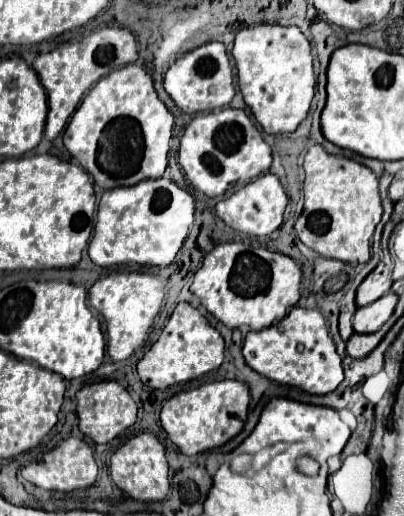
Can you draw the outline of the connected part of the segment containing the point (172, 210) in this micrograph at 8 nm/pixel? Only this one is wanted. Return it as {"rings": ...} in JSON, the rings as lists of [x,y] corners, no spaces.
{"rings":[[[146,179],[132,187],[104,191],[96,227],[88,245],[94,265],[110,267],[122,263],[166,267],[178,255],[194,221],[194,199],[170,179]]]}

